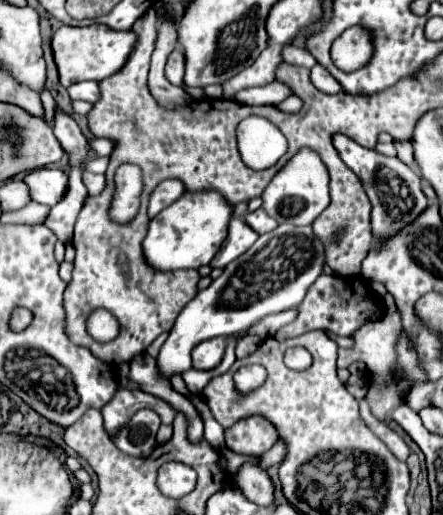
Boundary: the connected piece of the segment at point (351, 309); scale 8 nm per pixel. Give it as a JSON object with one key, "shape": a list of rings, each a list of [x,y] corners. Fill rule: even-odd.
{"shape":[[[336,274],[332,276],[318,276],[318,280],[310,286],[306,298],[302,300],[302,304],[298,306],[298,316],[294,322],[290,322],[288,326],[280,328],[276,332],[276,340],[286,340],[286,338],[294,338],[300,336],[300,332],[308,332],[308,330],[316,330],[316,328],[326,328],[326,330],[334,330],[334,334],[338,336],[352,336],[356,330],[360,330],[366,322],[376,322],[384,316],[384,304],[378,304],[370,290],[368,290],[368,282],[362,276],[354,276],[354,278],[338,278]],[[364,292],[364,296],[370,296],[370,302],[364,304],[358,296]]]}

